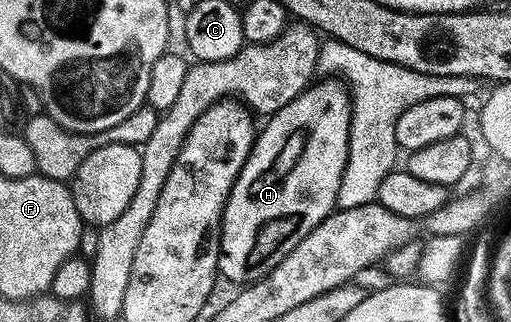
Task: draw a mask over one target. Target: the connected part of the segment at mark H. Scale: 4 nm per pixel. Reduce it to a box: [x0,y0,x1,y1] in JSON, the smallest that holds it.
[217,79,353,286]

